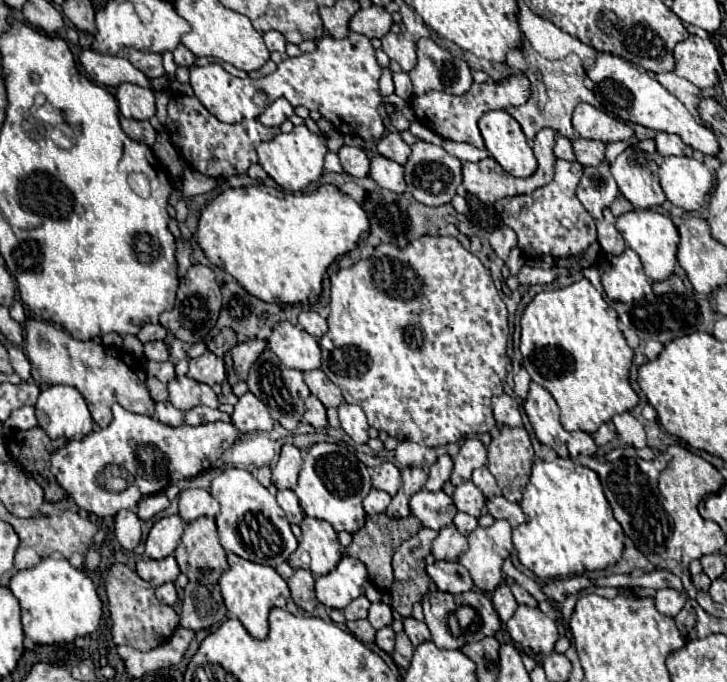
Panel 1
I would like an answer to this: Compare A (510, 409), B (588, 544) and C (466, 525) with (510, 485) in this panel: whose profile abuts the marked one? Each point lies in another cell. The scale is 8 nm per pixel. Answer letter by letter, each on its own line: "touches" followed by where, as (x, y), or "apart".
A: touches (512, 426)
B: touches (528, 480)
C: apart

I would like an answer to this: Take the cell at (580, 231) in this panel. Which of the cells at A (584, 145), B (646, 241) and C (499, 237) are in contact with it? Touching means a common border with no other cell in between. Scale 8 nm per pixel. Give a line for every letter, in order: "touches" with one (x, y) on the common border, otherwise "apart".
A: touches (579, 163)
B: apart
C: touches (513, 232)

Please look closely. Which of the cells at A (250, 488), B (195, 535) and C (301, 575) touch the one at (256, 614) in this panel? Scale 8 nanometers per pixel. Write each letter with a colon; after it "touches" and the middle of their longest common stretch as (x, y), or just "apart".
A: touches (250, 560)
B: touches (226, 570)
C: touches (289, 589)

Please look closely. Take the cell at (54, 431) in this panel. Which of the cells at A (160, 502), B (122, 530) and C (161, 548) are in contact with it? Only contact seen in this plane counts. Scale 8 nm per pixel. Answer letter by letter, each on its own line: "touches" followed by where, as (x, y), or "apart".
A: apart
B: apart
C: apart

